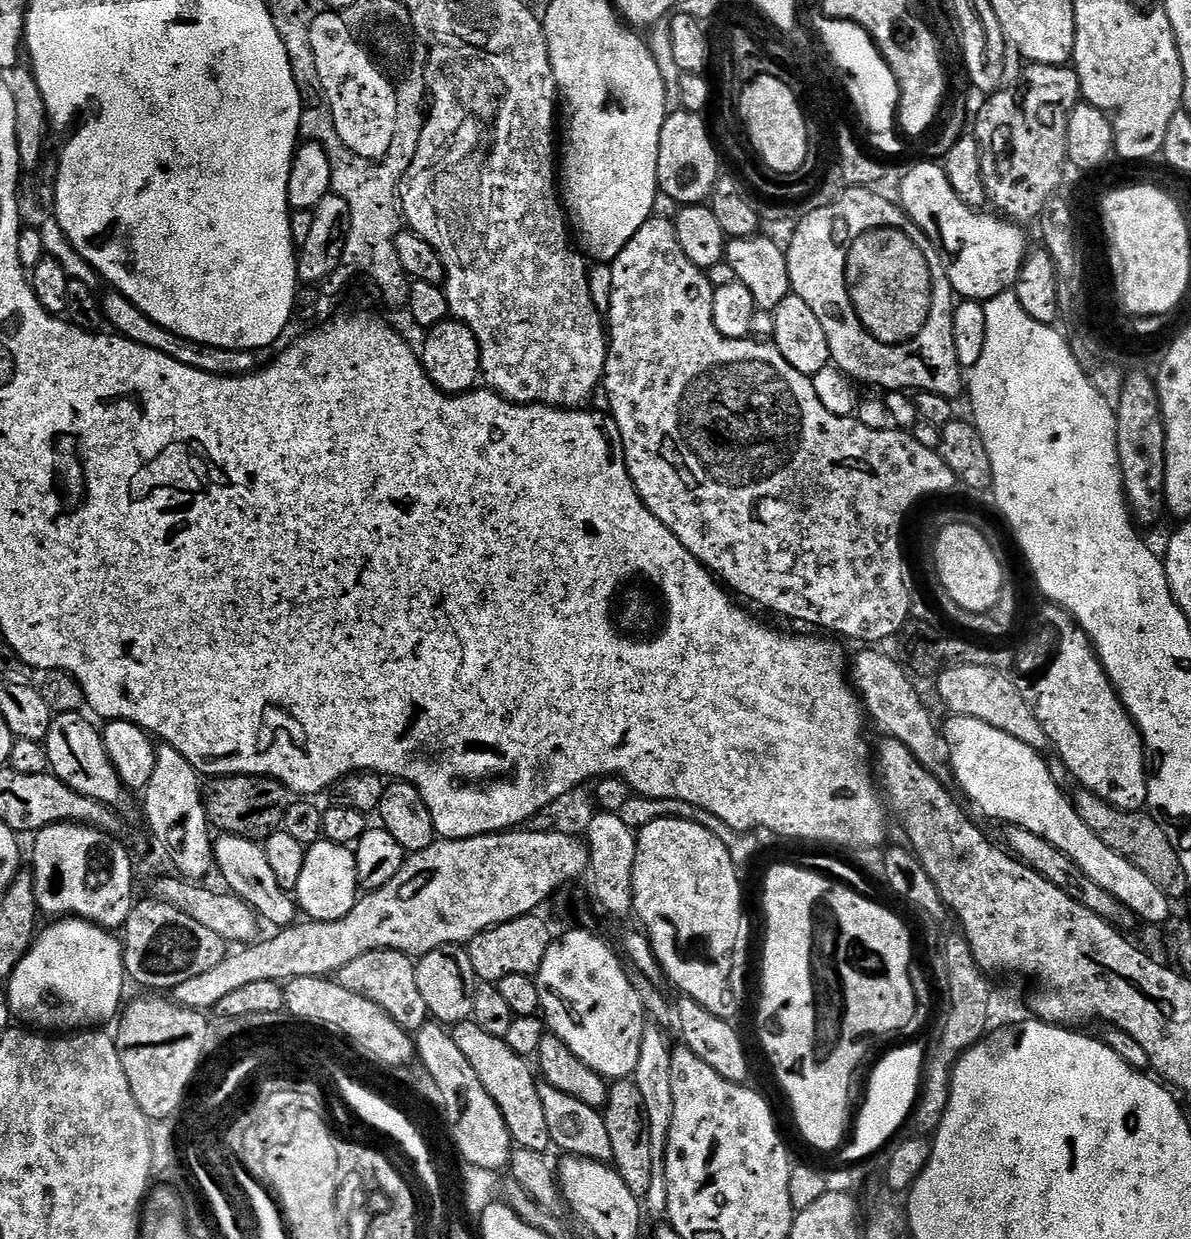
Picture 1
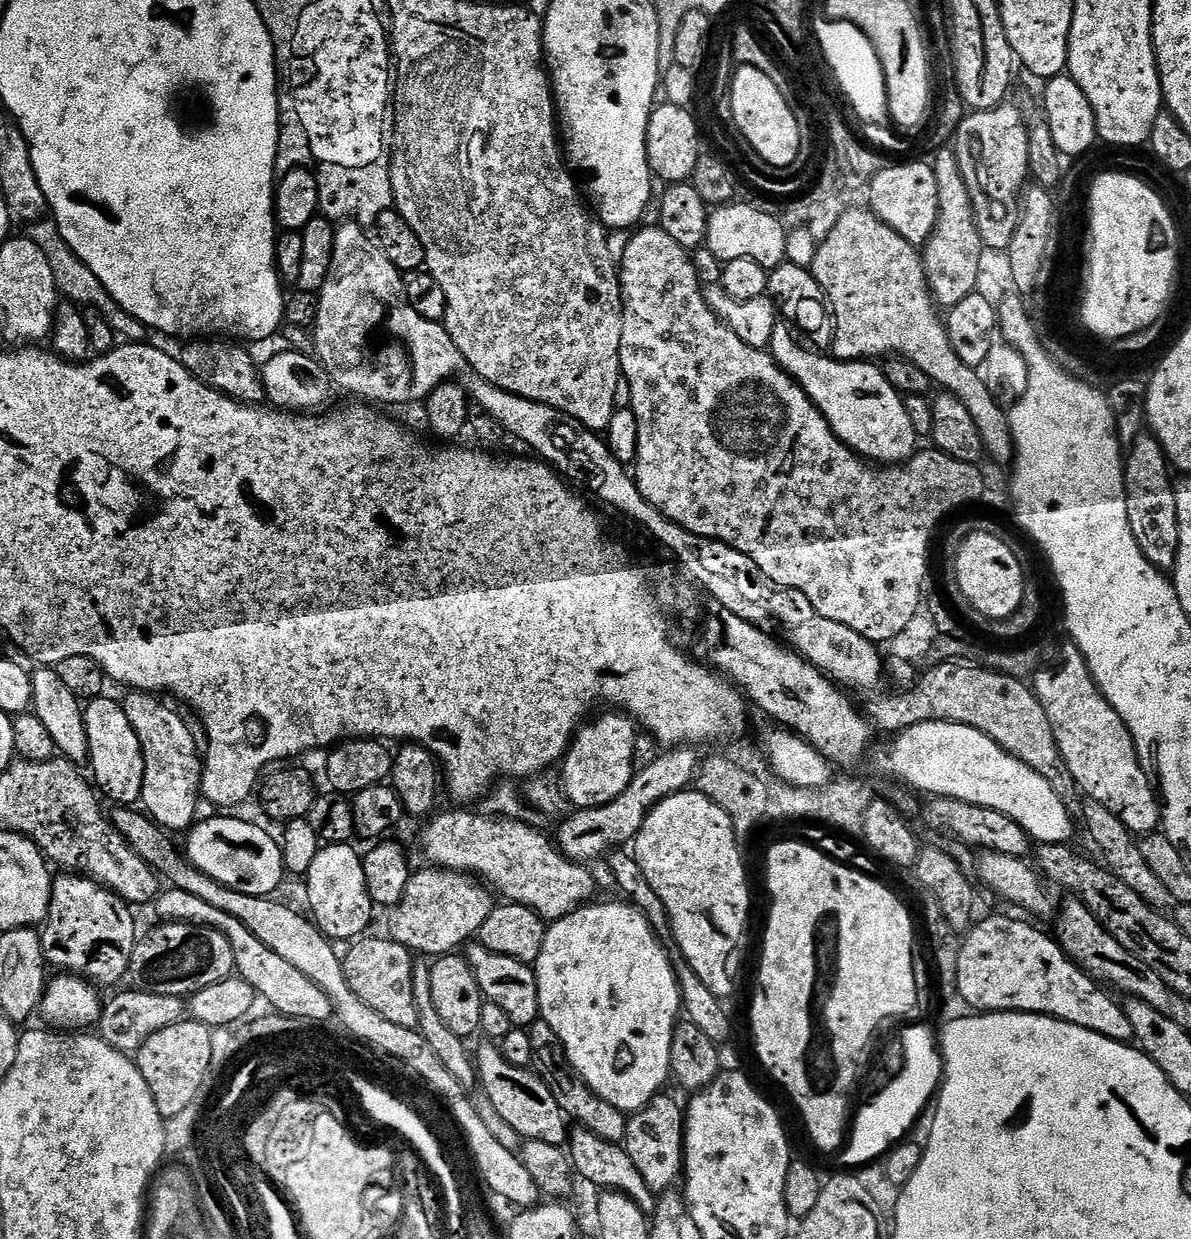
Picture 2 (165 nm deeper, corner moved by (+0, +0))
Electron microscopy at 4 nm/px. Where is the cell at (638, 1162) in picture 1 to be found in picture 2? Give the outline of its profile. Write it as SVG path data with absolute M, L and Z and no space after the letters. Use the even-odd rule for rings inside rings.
M661 1094L655 1096L641 1110L628 1116L628 1125L624 1135L623 1148L638 1172L645 1179L646 1186L655 1194L663 1194L681 1179L684 1163L684 1117L682 1104L672 1096Z

